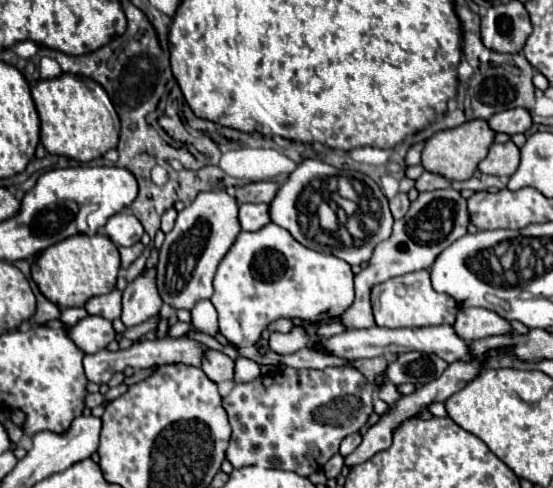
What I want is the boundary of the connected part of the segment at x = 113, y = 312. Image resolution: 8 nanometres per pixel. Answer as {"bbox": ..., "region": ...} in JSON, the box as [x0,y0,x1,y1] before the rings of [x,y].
{"bbox":[84,290,122,320],"region":[[[112,290],[110,294],[90,298],[84,308],[92,316],[102,314],[108,320],[116,320],[116,318],[120,318],[120,298],[122,298],[122,292],[120,290]]]}

